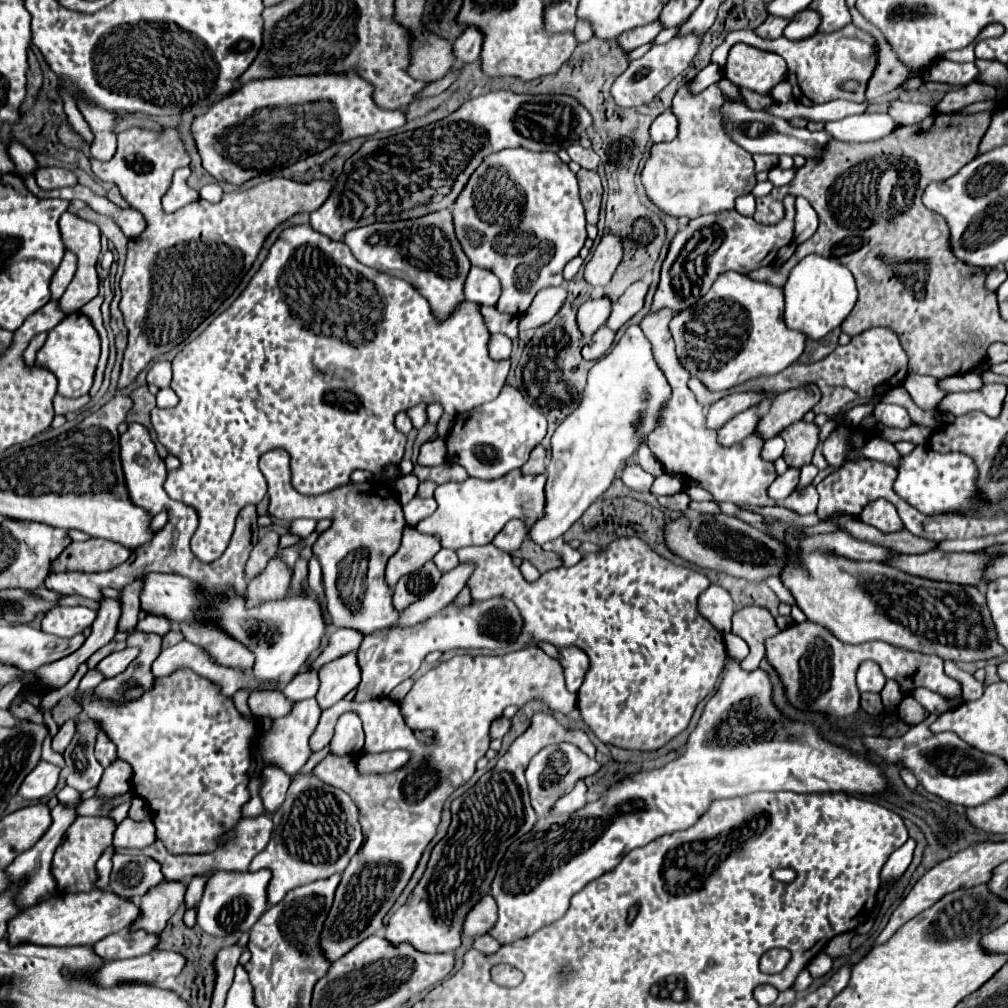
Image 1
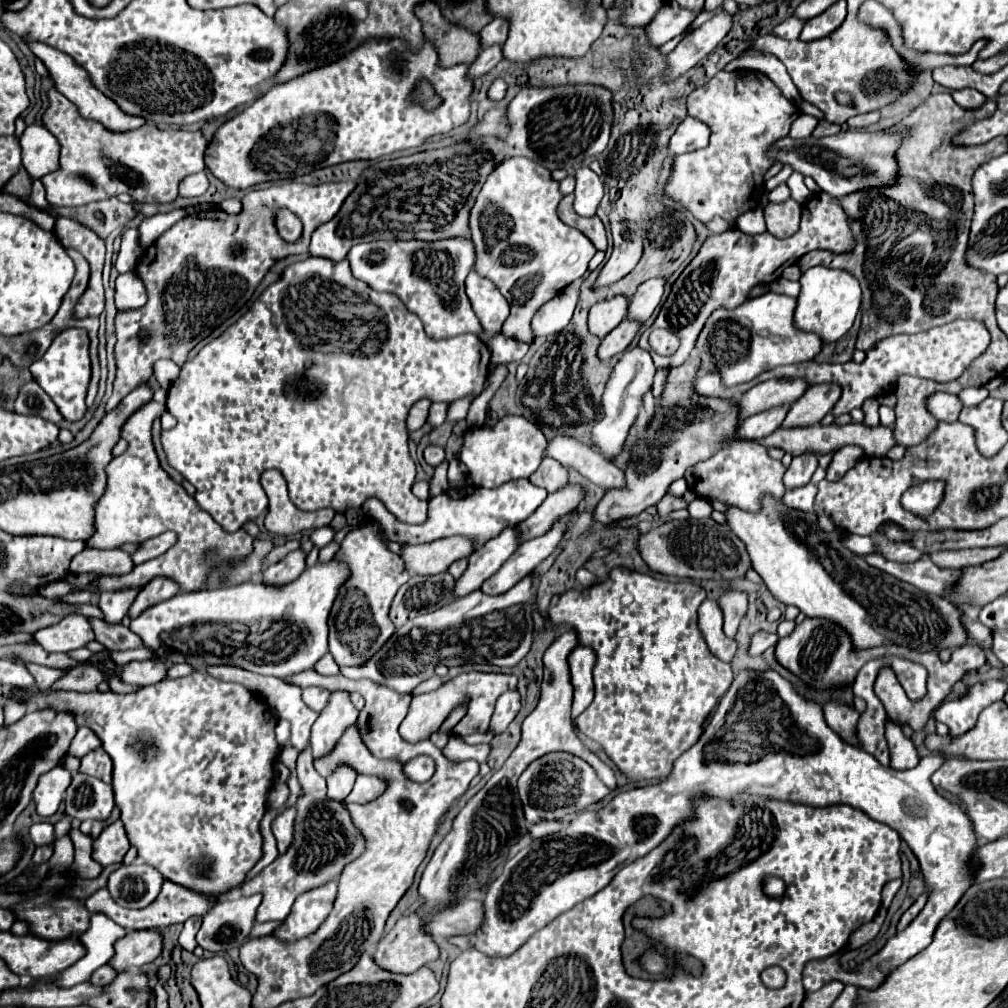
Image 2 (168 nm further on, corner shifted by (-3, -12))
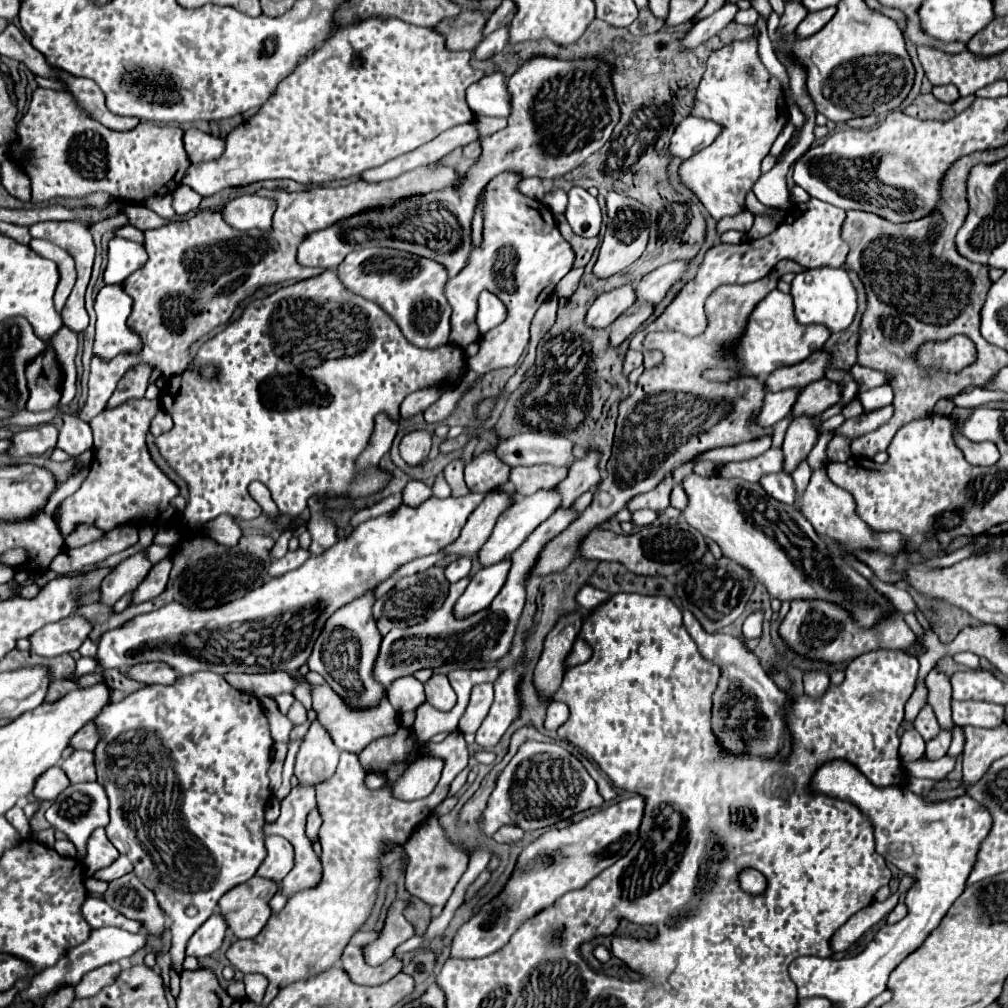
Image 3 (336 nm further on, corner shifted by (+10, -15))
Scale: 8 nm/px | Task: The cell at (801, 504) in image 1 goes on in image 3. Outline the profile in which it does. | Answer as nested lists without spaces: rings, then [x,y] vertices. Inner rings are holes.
[[[780,471],[780,473],[774,473],[774,475],[764,475],[760,479],[760,485],[764,487],[764,491],[778,499],[780,503],[794,503],[796,499],[796,489],[794,489],[794,481],[790,479],[788,473]]]

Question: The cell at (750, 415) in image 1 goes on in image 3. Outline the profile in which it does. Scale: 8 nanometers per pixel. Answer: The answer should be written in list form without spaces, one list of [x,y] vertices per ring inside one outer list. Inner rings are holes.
[[[786,389],[786,391],[780,391],[780,393],[766,393],[764,407],[762,407],[762,413],[758,417],[758,423],[762,427],[772,427],[780,419],[784,419],[792,411],[792,407],[798,399],[798,393],[800,393],[800,389]]]

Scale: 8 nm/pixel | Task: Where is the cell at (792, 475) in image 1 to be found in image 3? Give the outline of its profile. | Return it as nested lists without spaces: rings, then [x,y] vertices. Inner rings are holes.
[[[800,415],[796,417],[784,437],[784,469],[790,473],[794,471],[794,467],[806,459],[806,455],[810,453],[810,449],[814,447],[818,439],[818,417],[806,417]]]

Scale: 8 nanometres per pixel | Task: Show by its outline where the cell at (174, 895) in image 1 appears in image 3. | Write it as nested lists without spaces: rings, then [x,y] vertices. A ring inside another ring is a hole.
[[[110,963],[106,967],[98,967],[94,971],[90,971],[88,975],[82,977],[82,983],[74,985],[74,995],[76,999],[88,999],[98,995],[98,991],[110,983],[114,983],[114,979],[120,975],[120,965],[118,963]]]

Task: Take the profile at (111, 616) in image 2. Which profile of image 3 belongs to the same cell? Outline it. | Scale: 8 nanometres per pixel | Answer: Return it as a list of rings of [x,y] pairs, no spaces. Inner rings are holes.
[[[138,551],[136,555],[118,563],[102,581],[102,603],[114,605],[122,595],[132,593],[150,569],[152,563],[144,555],[144,551]]]

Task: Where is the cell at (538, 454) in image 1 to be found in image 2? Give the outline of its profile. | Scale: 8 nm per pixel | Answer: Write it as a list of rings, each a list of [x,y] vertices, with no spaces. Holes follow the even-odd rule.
[[[543,458],[541,466],[537,468],[535,474],[531,474],[529,480],[535,486],[545,488],[547,492],[557,492],[559,488],[563,488],[567,484],[567,468],[563,464],[559,464],[557,460]]]

